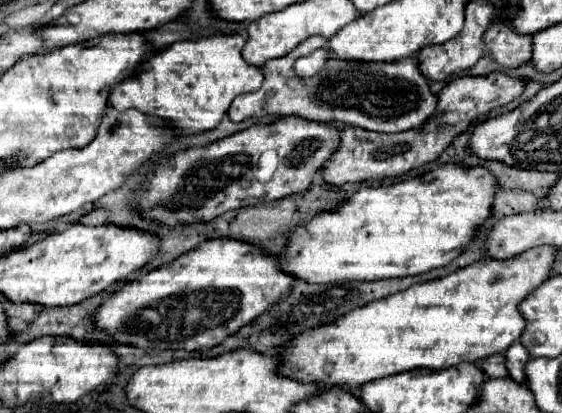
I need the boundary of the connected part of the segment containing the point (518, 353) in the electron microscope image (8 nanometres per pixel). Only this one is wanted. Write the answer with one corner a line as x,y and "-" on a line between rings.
515,342
507,352
507,370
509,370
509,376
519,382
519,384
525,384
525,364
529,360
529,354
527,350
523,350
523,344
521,342

